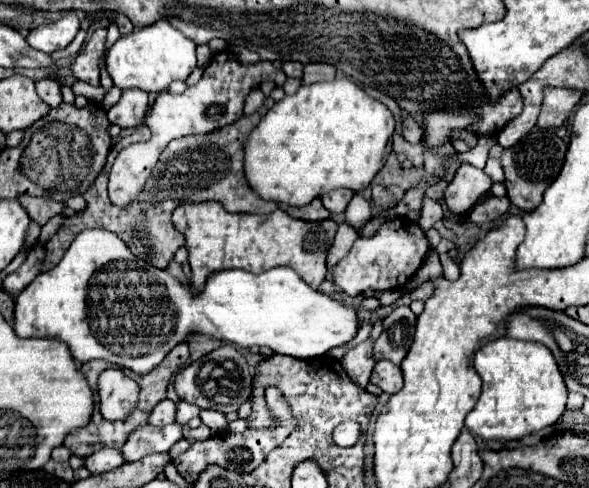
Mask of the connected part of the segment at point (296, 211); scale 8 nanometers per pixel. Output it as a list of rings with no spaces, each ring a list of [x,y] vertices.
[[[319,198],[313,200],[313,202],[311,202],[309,206],[305,206],[305,208],[285,208],[285,212],[287,212],[289,216],[301,218],[301,220],[325,220],[325,218],[331,216],[331,214],[323,208],[323,204],[321,204]]]

